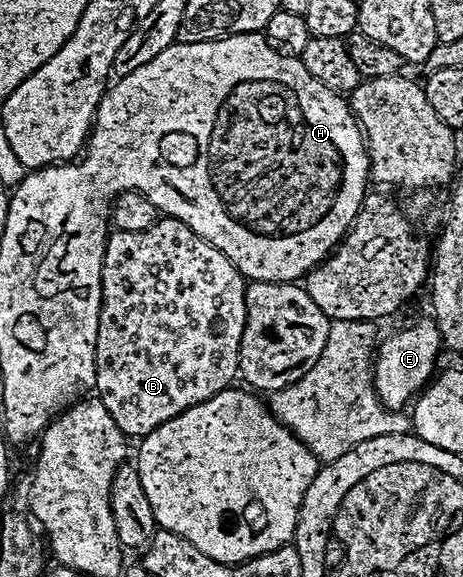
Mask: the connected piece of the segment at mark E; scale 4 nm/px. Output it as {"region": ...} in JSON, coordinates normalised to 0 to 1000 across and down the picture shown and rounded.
{"region":[[[927,548],[907,551],[896,563],[877,563],[870,570],[855,572],[844,584],[834,584],[827,591],[823,586],[803,626],[803,645],[808,674],[816,679],[825,700],[853,712],[883,704],[940,652],[937,631],[946,626],[946,610],[957,610],[957,605],[946,562]]]}

